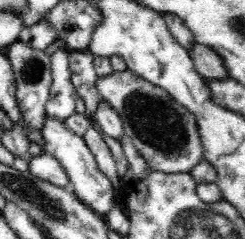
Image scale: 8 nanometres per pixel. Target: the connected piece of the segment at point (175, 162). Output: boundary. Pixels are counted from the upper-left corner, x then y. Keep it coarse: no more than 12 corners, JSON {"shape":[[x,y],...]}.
{"shape":[[129,69],[101,98],[149,168],[205,160],[195,113]]}

